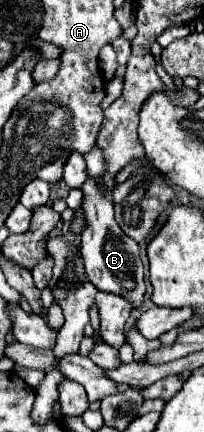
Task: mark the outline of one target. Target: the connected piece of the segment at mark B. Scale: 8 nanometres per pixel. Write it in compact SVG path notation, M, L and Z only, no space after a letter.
M93 146L93 150L89 154L85 154L85 162L87 162L89 180L85 182L85 186L81 190L85 194L83 210L85 210L87 226L81 234L81 244L79 244L79 252L81 252L83 264L85 264L85 280L95 284L95 288L99 288L101 292L125 296L125 300L129 300L129 304L133 304L133 310L139 310L143 306L143 296L145 296L143 264L139 258L139 246L135 240L125 236L125 232L115 222L111 194L103 192L97 182L105 168L101 148Z

